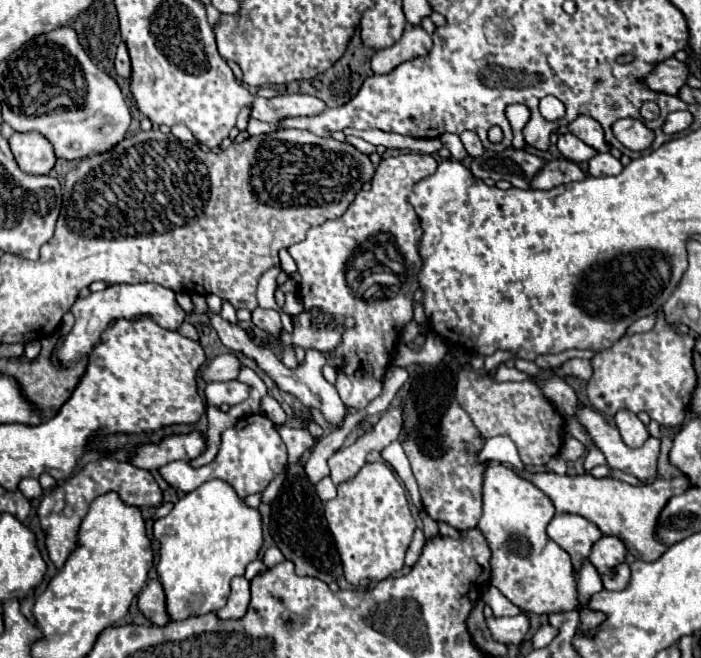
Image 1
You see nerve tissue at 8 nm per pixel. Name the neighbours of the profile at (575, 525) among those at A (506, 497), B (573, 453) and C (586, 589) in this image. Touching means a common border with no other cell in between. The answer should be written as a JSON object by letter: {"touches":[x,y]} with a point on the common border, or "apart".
{"A":{"touches":[559,545]},"B":"apart","C":{"touches":[582,565]}}

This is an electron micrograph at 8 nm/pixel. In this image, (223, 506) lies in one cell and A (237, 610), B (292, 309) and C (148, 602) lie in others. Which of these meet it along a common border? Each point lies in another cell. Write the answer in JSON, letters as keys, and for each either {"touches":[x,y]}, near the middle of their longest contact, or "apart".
{"A":{"touches":[230,591]},"B":"apart","C":{"touches":[165,600]}}

